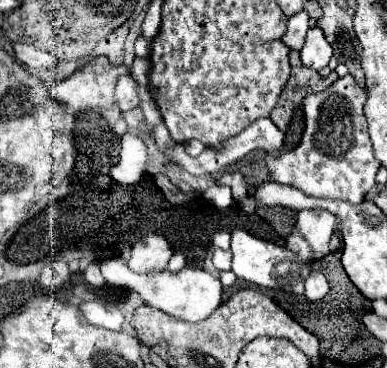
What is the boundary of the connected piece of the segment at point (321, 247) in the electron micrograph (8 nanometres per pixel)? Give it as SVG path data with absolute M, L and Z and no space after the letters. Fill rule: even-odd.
M309 209L309 211L301 211L297 215L295 227L313 247L315 259L321 259L327 253L331 253L329 239L335 233L335 225L337 225L337 219L333 213L323 211L323 209Z

